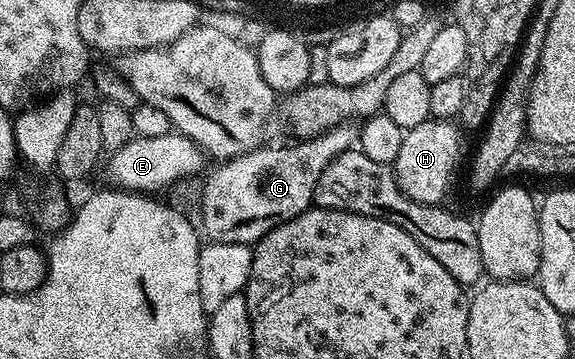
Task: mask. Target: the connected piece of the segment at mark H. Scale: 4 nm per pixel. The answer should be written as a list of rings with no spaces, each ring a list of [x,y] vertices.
[[[438,119],[426,121],[404,132],[401,151],[397,151],[393,168],[401,191],[405,191],[409,199],[426,205],[443,205],[446,202],[451,180],[455,177],[455,164],[459,161],[459,133],[460,126],[454,120]]]

